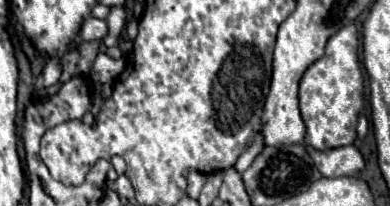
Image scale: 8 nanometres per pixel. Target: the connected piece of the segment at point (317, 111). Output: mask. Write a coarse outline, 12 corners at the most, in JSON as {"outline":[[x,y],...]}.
{"outline":[[342,27],[300,79],[304,143],[352,145],[364,105],[358,33]]}

